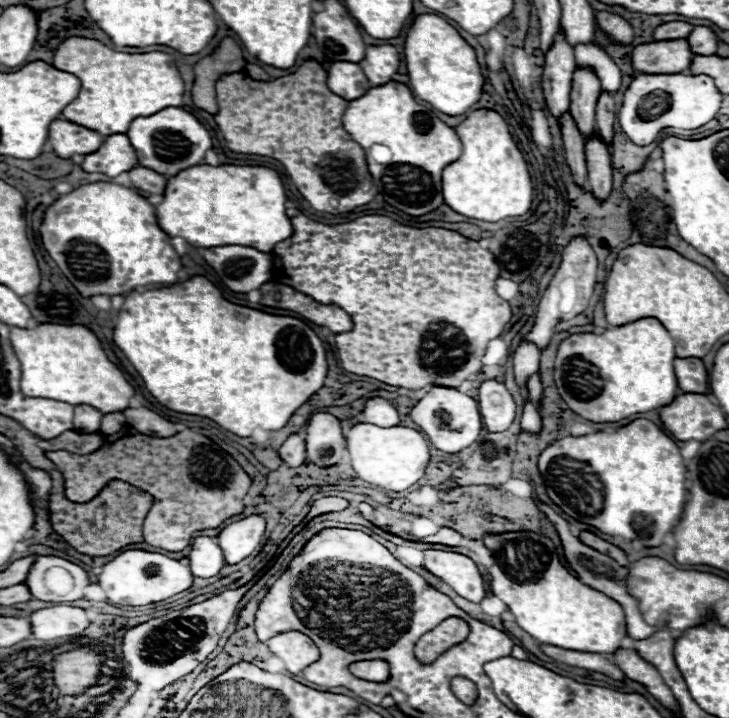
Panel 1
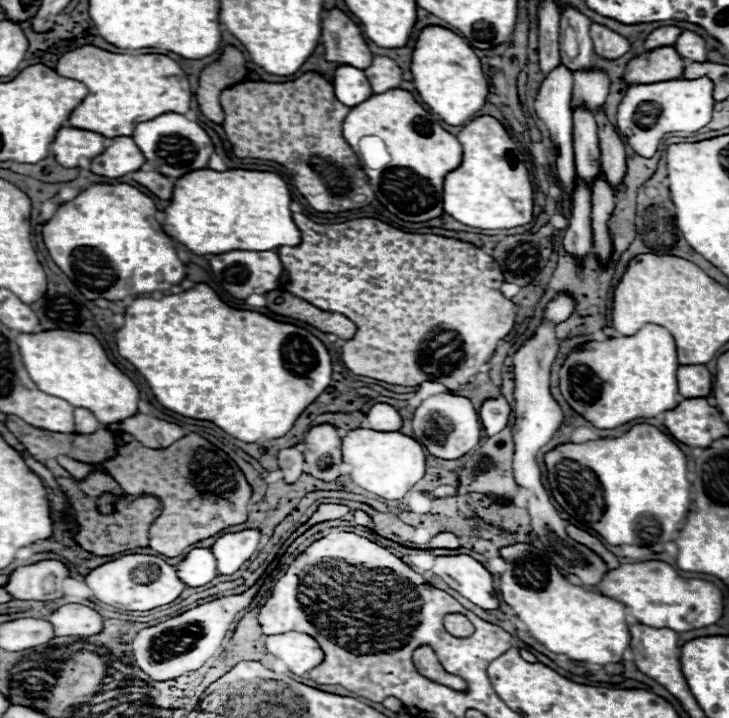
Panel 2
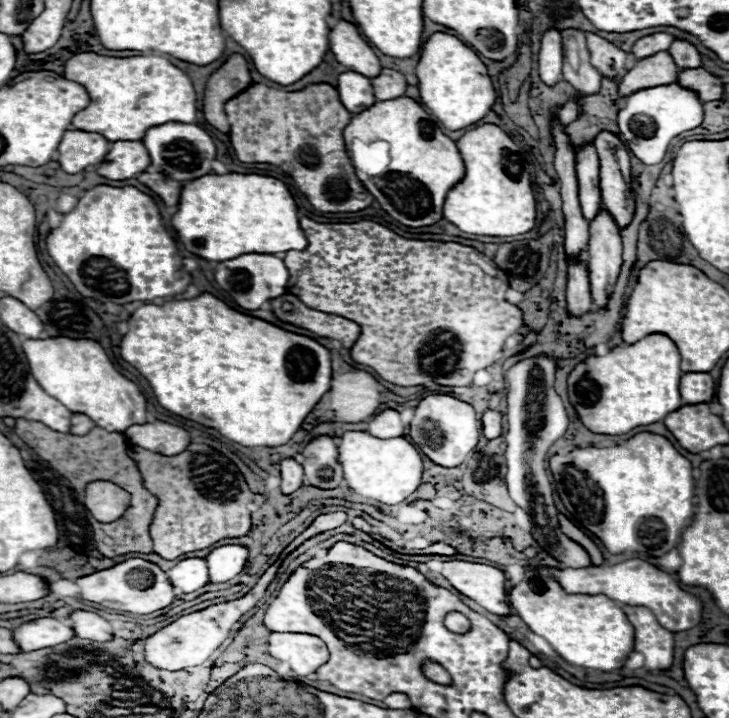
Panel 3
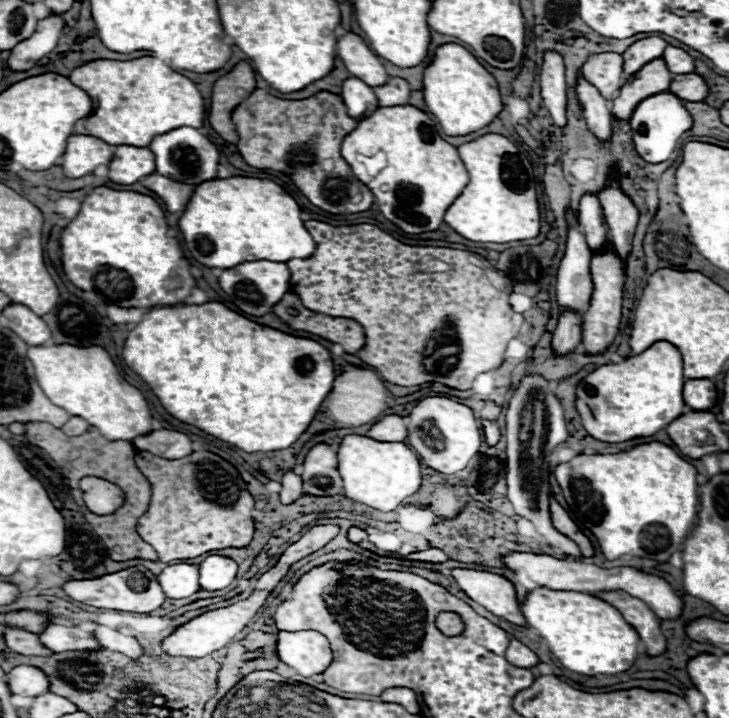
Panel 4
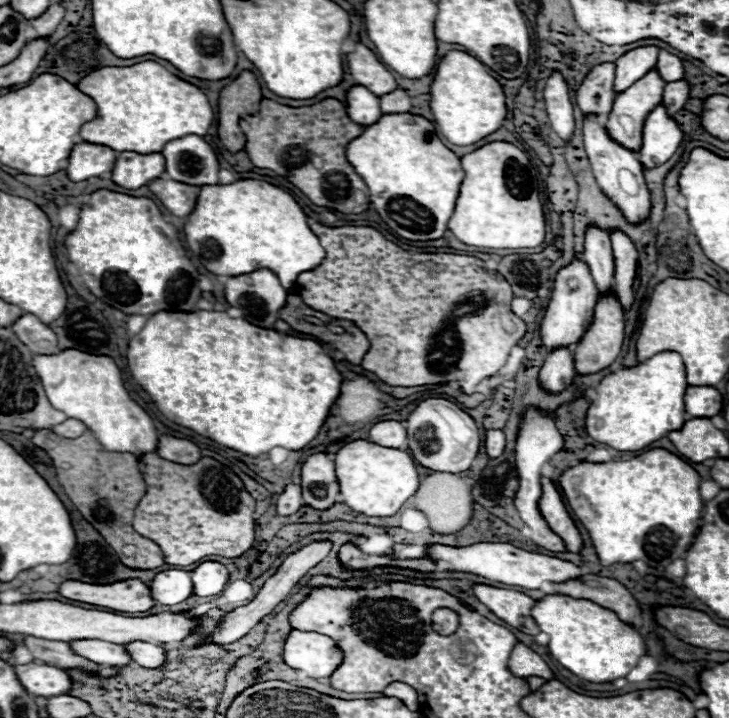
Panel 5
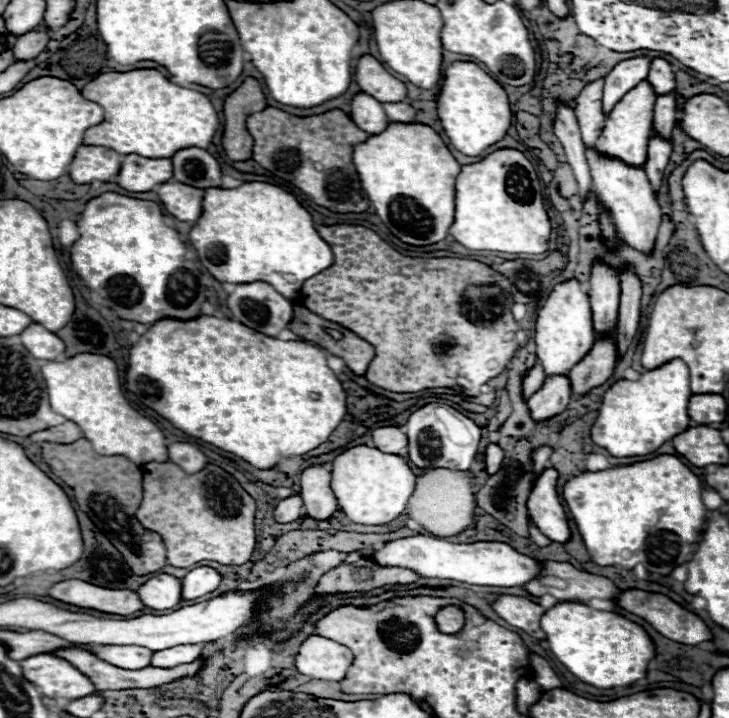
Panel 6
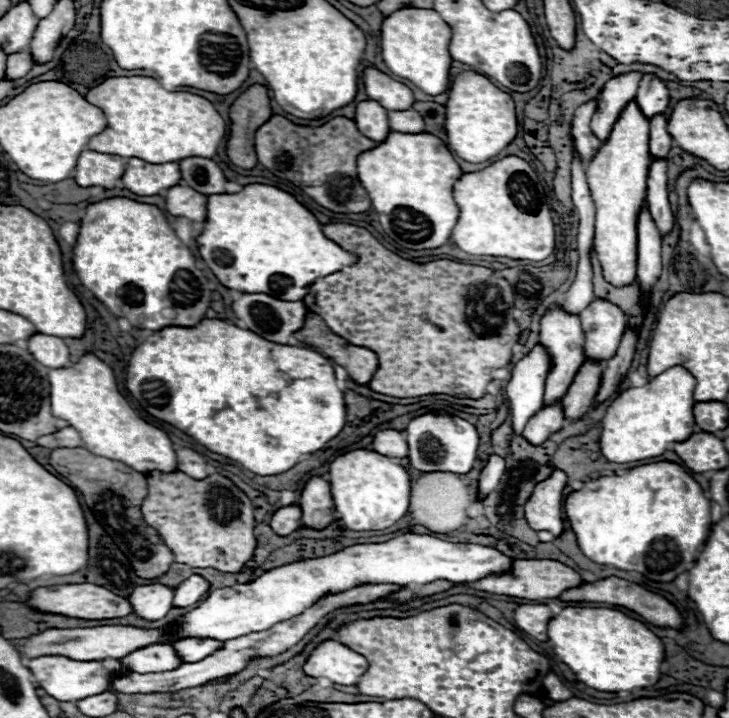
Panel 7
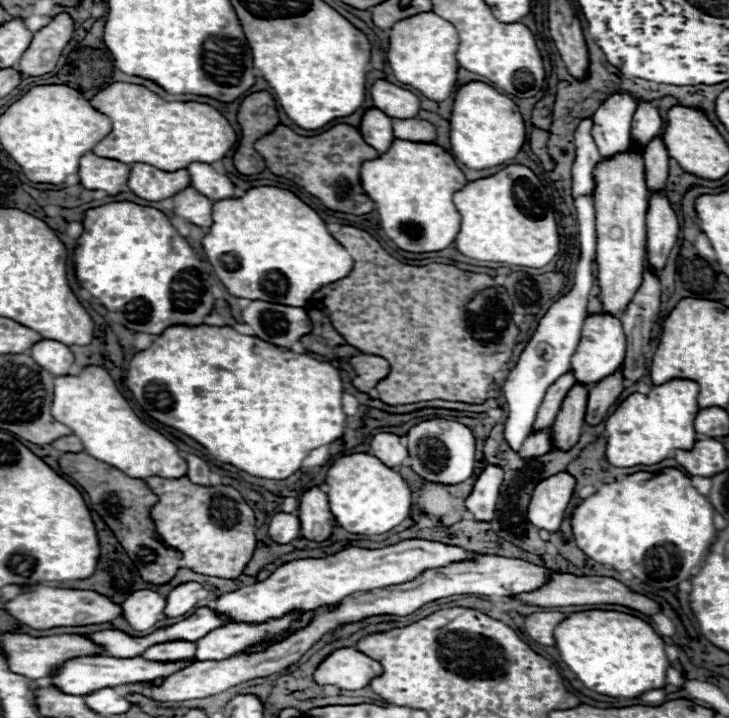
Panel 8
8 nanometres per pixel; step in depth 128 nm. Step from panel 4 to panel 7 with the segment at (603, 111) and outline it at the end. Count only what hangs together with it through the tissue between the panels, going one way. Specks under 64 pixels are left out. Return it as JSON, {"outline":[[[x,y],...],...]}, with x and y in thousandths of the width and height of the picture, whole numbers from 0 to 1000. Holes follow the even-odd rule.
{"outline":[[[883,281],[875,295],[875,387],[883,398],[903,390],[908,379],[908,362],[905,362],[905,323],[900,318],[900,309],[892,301],[889,284]]]}

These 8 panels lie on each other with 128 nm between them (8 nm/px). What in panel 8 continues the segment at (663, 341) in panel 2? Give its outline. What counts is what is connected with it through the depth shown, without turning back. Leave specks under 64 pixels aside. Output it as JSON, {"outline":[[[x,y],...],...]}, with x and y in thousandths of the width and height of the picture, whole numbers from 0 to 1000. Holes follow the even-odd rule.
{"outline":[[[936,526],[897,538],[889,549],[864,549],[845,571],[831,582],[831,638],[842,649],[900,646],[925,632],[925,627],[947,627],[955,616],[952,582],[957,574],[957,535]]]}

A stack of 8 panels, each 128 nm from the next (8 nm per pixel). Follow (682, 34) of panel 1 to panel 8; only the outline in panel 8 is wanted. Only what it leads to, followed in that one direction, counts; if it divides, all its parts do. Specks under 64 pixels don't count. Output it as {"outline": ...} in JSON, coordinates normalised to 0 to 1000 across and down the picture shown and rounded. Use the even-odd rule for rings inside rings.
{"outline":[[[853,128],[853,131],[837,131],[815,156],[812,192],[826,220],[834,220],[861,206],[870,153],[872,153],[870,134]]]}

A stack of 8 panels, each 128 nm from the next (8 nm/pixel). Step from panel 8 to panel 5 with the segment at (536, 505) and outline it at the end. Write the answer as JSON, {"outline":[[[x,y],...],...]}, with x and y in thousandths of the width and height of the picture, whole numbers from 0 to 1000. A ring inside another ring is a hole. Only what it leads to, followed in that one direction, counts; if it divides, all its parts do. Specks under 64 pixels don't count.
{"outline":[[[743,666],[741,710],[743,710],[743,719],[749,721],[749,727],[757,733],[757,738],[774,749],[774,755],[779,758],[779,766],[793,772],[798,766],[798,747],[796,747],[787,724],[782,721],[774,699],[771,699],[771,691],[765,688],[765,682],[760,680],[760,674],[752,666]]]}

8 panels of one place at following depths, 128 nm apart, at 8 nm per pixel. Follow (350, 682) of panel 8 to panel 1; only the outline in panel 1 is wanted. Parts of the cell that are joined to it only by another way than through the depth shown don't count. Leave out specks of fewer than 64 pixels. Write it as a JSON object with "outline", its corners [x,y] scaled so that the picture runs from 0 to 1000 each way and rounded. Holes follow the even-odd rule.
{"outline":[[[387,880],[370,889],[365,897],[370,908],[379,911],[392,925],[392,933],[401,939],[412,939],[420,928],[439,916],[431,894],[414,880]]]}

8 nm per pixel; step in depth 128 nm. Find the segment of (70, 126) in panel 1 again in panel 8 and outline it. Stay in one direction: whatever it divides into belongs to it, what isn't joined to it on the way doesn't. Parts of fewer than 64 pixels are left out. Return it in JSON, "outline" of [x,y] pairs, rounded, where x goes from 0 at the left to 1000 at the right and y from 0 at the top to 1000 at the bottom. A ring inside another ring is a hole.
{"outline":[[[115,214],[107,234],[110,256],[121,265],[143,265],[148,270],[162,270],[176,253],[178,231],[156,226],[151,220],[134,220],[132,214]]]}

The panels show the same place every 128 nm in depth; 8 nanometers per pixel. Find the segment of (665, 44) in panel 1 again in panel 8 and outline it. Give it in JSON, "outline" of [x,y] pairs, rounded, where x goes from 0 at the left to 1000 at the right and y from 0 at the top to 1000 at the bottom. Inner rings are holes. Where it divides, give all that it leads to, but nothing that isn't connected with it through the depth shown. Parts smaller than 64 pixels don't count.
{"outline":[[[861,206],[840,220],[820,226],[815,234],[815,292],[818,292],[818,368],[826,432],[848,437],[859,429],[881,396],[886,357],[886,295],[889,262],[883,245],[883,209]]]}

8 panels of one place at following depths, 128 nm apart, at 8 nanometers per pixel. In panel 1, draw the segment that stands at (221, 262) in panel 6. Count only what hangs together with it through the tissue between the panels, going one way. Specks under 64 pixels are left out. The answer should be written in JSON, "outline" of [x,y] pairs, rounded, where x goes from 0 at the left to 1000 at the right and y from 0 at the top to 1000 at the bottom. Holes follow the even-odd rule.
{"outline":[[[272,228],[261,231],[261,237],[247,237],[239,248],[230,248],[228,265],[222,270],[222,281],[211,287],[211,298],[217,306],[217,315],[233,326],[247,329],[258,340],[272,345],[291,345],[291,343],[343,343],[354,351],[370,354],[376,343],[395,329],[401,329],[401,315],[392,301],[392,270],[384,245],[362,231],[321,231],[321,228],[305,228],[305,231],[288,231],[288,228]]]}

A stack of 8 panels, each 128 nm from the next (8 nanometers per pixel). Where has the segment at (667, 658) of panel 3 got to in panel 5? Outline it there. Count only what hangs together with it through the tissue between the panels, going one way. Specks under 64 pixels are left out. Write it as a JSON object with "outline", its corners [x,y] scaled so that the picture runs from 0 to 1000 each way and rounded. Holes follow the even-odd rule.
{"outline":[[[807,799],[804,805],[796,805],[793,811],[763,813],[763,825],[779,827],[785,833],[801,833],[801,836],[818,838],[845,852],[848,861],[859,869],[867,869],[870,861],[878,855],[878,841],[872,838],[872,833],[861,825],[856,813],[840,805]]]}

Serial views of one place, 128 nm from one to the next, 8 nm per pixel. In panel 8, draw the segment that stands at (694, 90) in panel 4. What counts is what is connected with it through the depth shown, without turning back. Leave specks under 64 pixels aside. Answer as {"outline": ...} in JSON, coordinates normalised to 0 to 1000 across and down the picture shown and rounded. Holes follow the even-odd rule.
{"outline":[[[897,189],[886,209],[883,209],[883,237],[886,237],[886,256],[889,265],[894,267],[897,262],[911,262],[914,248],[916,248],[916,209],[911,203],[908,189]]]}

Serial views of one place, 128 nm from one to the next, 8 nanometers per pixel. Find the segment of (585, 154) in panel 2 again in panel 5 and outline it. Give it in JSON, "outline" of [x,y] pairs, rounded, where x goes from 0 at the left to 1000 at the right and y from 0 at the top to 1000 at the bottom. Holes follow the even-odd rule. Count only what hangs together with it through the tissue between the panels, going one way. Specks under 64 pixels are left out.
{"outline":[[[818,312],[807,315],[801,326],[798,359],[809,370],[820,407],[834,407],[842,390],[842,357],[837,343],[837,326]]]}

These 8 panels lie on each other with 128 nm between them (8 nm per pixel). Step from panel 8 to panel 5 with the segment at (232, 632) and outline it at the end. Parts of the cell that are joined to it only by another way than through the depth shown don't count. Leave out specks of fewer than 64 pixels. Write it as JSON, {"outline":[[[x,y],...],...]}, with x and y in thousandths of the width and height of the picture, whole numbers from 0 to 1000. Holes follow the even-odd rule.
{"outline":[[[178,894],[178,897],[170,897],[170,905],[178,911],[181,922],[200,930],[217,930],[225,925],[225,916],[228,916],[228,908],[219,900],[206,894]]]}

